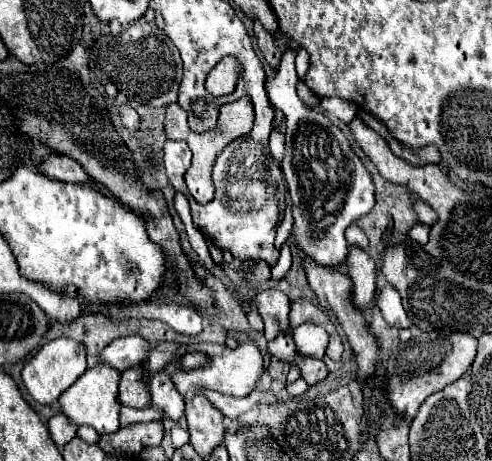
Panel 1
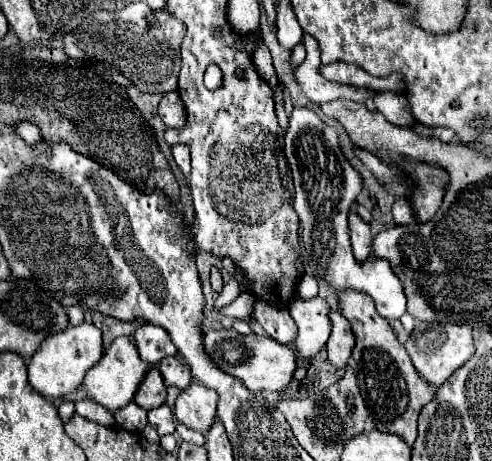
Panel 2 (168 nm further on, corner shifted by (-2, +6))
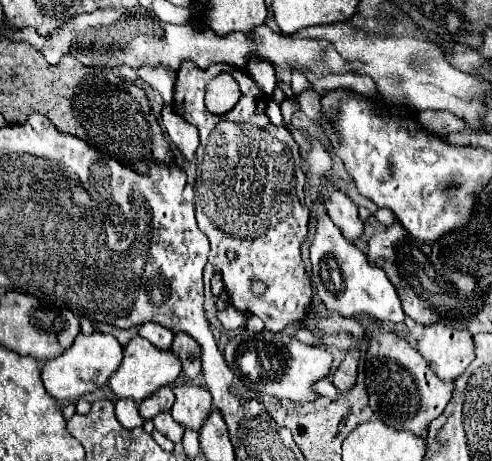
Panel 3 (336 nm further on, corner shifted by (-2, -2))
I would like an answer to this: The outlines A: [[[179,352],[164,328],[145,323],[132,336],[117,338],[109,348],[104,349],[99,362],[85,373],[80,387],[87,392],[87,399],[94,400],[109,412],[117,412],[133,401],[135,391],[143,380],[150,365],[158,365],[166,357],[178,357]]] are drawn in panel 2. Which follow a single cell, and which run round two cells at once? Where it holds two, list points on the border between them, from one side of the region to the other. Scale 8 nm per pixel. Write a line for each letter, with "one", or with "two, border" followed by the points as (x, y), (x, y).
A: two, border (132, 336), (131, 338), (138, 355), (149, 365)

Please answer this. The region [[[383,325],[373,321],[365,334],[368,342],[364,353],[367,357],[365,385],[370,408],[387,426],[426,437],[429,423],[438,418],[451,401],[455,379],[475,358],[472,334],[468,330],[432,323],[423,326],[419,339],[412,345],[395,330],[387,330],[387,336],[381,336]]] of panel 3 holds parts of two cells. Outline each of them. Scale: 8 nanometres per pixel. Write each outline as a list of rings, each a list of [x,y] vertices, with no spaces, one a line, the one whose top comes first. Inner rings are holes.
[[[373,321],[371,327],[366,328],[365,334],[368,342],[364,353],[367,357],[364,365],[365,385],[370,408],[387,426],[426,437],[429,423],[438,418],[451,401],[455,381],[441,380],[429,362],[420,356],[416,345],[407,342],[395,330],[387,330],[387,336],[381,336],[383,325]]]
[[[445,324],[424,325],[416,347],[441,380],[459,378],[475,358],[472,334]]]

